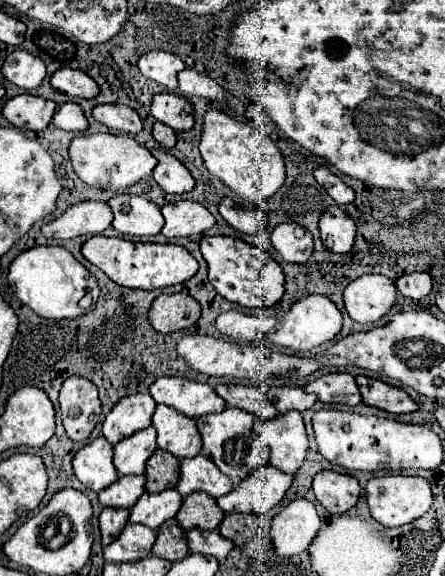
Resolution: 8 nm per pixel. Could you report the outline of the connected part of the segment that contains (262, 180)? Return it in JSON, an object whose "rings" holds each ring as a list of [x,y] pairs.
{"rings":[[[210,110],[204,116],[200,154],[212,176],[220,178],[232,192],[250,202],[268,200],[286,180],[284,158],[278,146],[266,134],[252,130],[252,126],[242,124],[220,110]]]}

